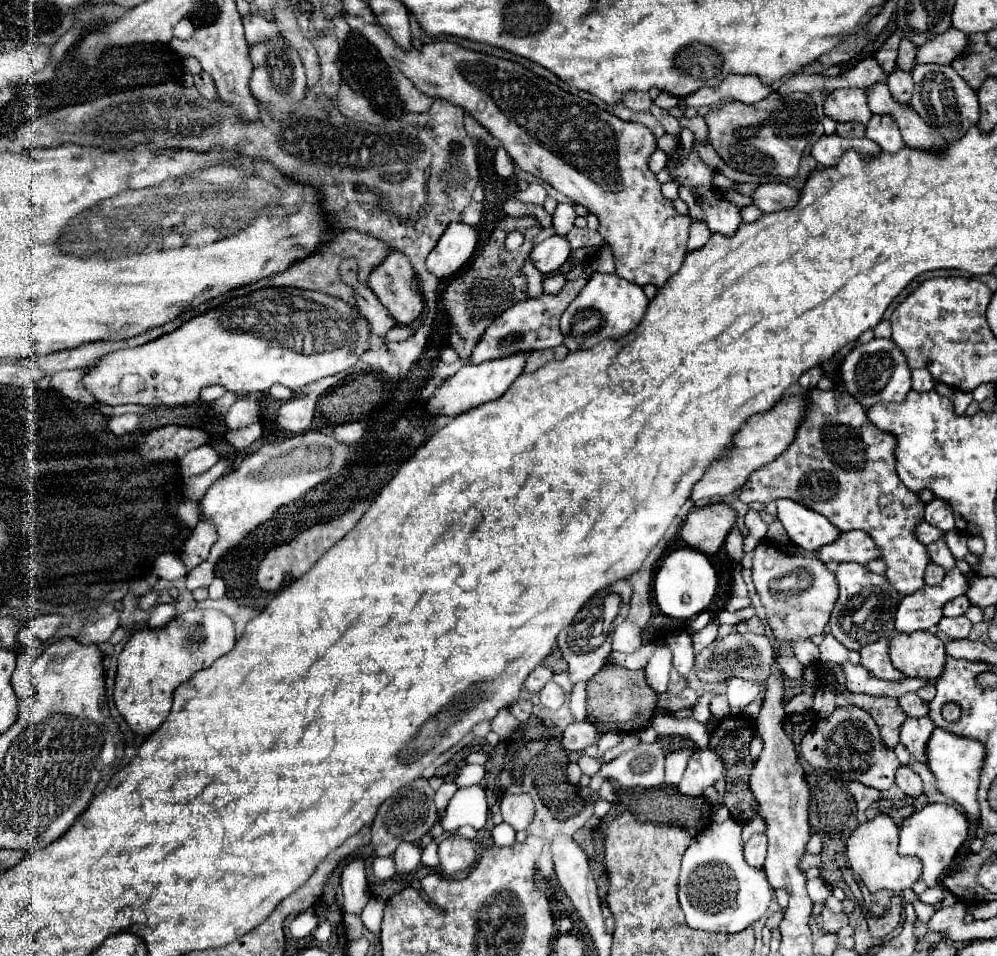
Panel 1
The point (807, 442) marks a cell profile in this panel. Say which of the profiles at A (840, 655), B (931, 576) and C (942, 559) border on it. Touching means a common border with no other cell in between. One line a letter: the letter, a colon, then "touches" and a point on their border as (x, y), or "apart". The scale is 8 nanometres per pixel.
A: apart
B: touches (924, 573)
C: touches (927, 554)

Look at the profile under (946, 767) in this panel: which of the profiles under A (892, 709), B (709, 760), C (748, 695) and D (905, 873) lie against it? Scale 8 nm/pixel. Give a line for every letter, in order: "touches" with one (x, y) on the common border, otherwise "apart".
A: apart
B: apart
C: apart
D: apart

